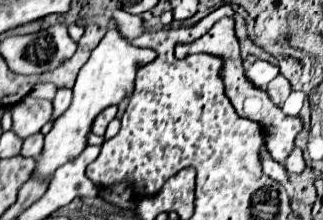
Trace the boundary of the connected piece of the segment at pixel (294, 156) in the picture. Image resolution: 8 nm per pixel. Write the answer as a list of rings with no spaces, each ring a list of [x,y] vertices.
[[[295,148],[289,158],[285,160],[285,168],[289,174],[301,174],[305,168],[307,168],[307,162],[303,158],[303,150],[301,148]]]

